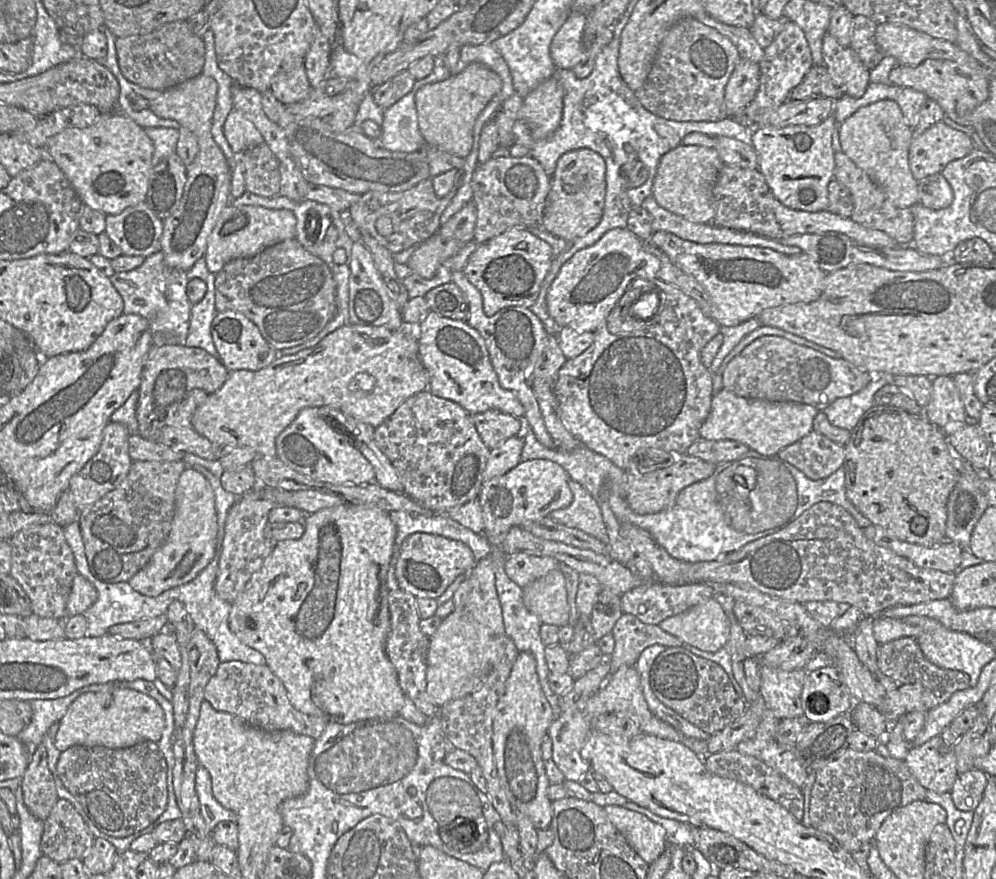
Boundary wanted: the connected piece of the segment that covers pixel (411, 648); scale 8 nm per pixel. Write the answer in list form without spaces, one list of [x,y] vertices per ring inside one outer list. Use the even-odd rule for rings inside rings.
[[[402,589],[390,591],[388,594],[391,630],[386,640],[385,652],[395,666],[399,685],[405,695],[427,717],[437,717],[440,707],[434,705],[426,693],[427,688],[427,651],[430,637],[420,629],[416,597]]]

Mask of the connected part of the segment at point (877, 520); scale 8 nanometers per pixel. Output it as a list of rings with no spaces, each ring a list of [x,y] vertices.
[[[873,406],[859,419],[856,426],[850,430],[851,435],[844,445],[845,458],[842,467],[845,473],[845,495],[852,505],[874,525],[879,525],[896,538],[909,543],[919,544],[925,547],[939,545],[946,540],[946,520],[948,497],[956,485],[960,472],[955,453],[950,448],[945,433],[937,426],[930,423],[922,416],[914,416],[905,410],[894,406]]]

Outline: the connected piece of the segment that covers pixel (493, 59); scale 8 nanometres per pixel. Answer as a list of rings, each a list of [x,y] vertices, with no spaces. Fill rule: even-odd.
[[[492,44],[464,45],[460,48],[460,58],[454,74],[464,70],[471,63],[480,63],[497,73],[502,81],[501,90],[487,104],[479,114],[473,130],[473,146],[471,152],[465,157],[464,169],[473,178],[474,171],[478,165],[478,154],[480,148],[480,136],[482,129],[500,108],[501,104],[514,94],[513,79],[509,67],[503,56]]]

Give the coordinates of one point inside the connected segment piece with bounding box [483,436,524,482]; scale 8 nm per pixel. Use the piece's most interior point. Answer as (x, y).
(505, 457)

